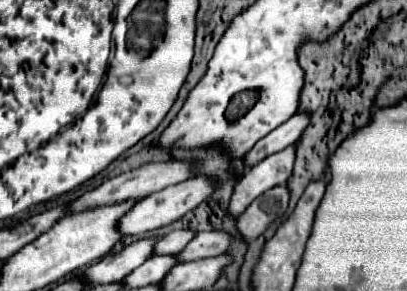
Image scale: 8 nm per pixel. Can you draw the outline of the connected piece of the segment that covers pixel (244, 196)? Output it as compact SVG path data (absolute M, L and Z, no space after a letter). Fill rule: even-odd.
M291 144L285 150L271 154L257 166L249 168L249 172L245 172L245 176L235 184L231 204L227 208L229 214L239 218L257 196L261 196L273 186L285 184L291 178L293 162L295 162L295 146Z

